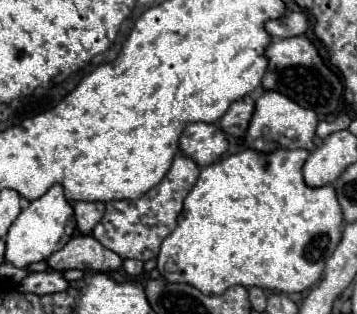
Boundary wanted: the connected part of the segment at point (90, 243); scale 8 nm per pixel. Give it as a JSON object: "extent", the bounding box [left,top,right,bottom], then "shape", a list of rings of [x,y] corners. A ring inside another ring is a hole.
{"extent":[49,235,123,269],"shape":[[[77,235],[49,259],[53,269],[119,269],[123,259],[91,235]]]}

